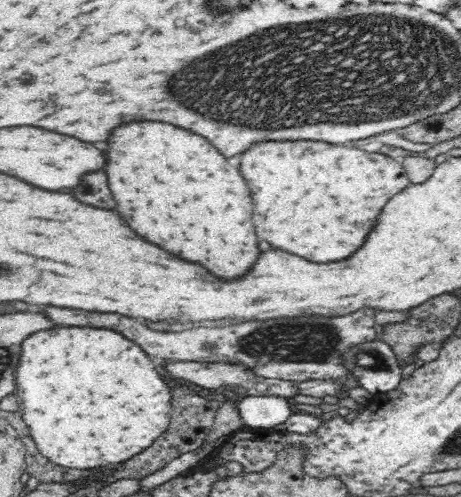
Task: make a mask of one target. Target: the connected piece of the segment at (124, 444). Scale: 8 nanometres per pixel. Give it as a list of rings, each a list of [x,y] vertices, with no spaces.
[[[88,326],[40,330],[22,342],[16,368],[14,395],[29,434],[42,455],[60,466],[84,470],[116,465],[140,454],[169,427],[173,411],[170,386],[156,372],[146,352],[116,330]]]

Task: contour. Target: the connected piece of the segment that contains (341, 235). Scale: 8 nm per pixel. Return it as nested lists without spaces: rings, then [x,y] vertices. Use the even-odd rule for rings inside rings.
[[[258,142],[240,154],[240,170],[254,200],[256,234],[274,248],[294,252],[314,262],[348,258],[370,230],[382,206],[394,194],[410,185],[402,163],[390,156],[326,142]]]

